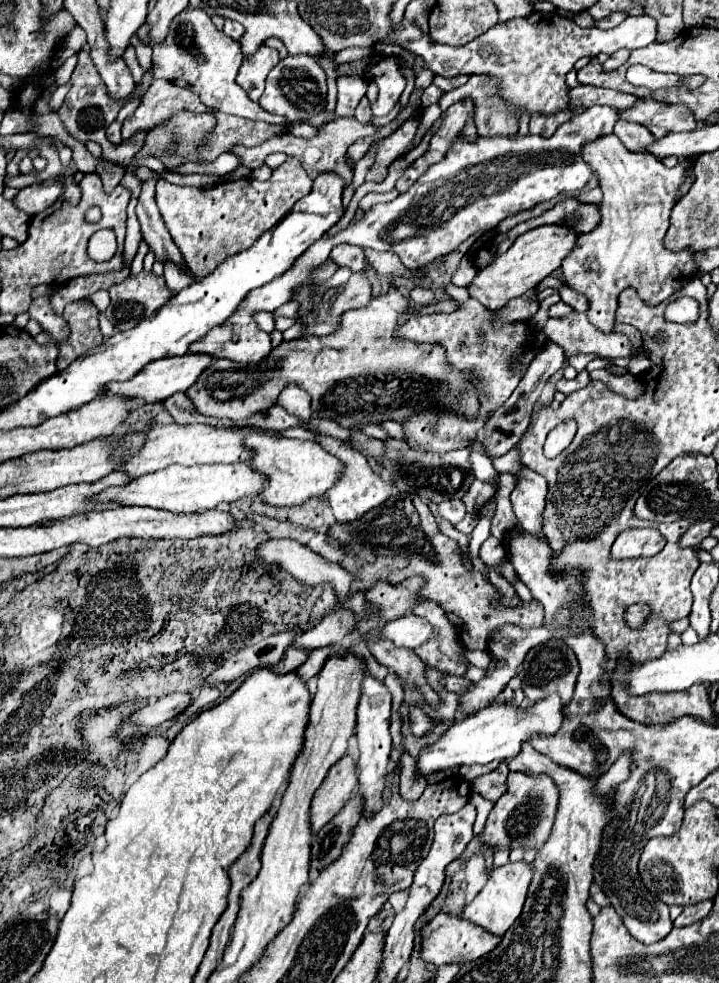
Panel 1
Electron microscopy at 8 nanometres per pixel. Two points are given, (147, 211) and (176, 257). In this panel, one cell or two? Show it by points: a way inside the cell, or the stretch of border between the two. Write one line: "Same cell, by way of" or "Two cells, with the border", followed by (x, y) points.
Same cell, by way of (161, 231)

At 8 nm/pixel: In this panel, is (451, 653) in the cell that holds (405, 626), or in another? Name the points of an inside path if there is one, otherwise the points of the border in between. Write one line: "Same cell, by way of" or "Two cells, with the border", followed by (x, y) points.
Two cells, with the border (413, 612), (417, 616), (427, 619), (430, 625), (432, 625), (434, 632), (429, 640), (414, 650)

